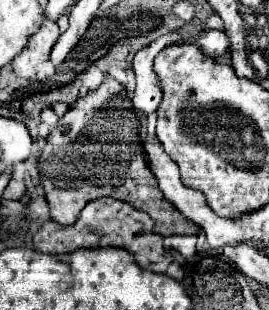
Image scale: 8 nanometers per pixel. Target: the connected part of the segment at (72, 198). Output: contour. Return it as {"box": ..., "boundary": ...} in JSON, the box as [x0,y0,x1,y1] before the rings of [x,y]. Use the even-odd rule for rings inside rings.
{"box":[38,77,200,235],"boundary":[[[106,77],[96,91],[70,103],[68,111],[46,137],[46,145],[38,157],[38,171],[50,205],[50,217],[60,225],[74,225],[76,217],[90,201],[114,197],[150,213],[156,235],[200,233],[200,227],[188,221],[158,189],[158,181],[144,157],[134,105],[128,99],[126,87],[114,77]]]}

